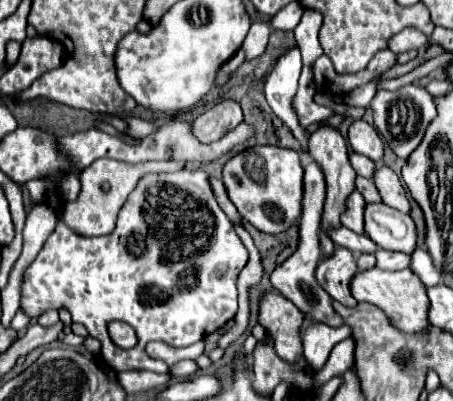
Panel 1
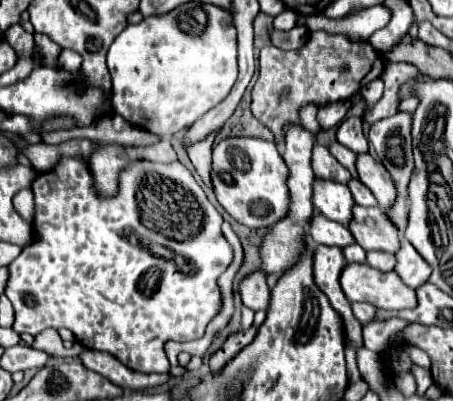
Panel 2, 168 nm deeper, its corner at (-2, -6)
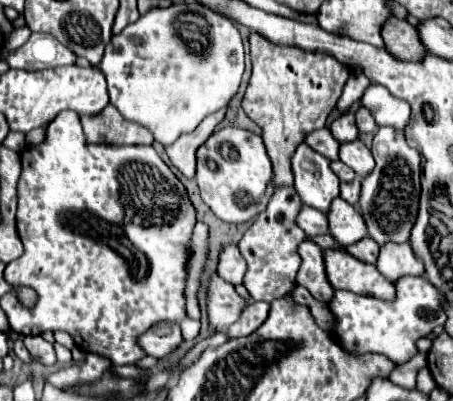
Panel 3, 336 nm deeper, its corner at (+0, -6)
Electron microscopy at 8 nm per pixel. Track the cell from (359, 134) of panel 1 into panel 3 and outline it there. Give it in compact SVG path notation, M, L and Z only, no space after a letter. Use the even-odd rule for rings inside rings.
M346 112L342 114L340 118L336 118L330 126L330 132L332 136L338 140L338 142L352 142L358 138L358 126L356 126L356 120L354 120L354 114L352 112Z

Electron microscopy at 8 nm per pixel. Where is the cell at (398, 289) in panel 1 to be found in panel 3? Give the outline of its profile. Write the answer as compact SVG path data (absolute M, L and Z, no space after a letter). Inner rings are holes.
M326 250L324 256L326 276L336 290L350 290L354 294L366 294L386 302L394 300L394 284L382 278L376 266L362 264L342 250Z

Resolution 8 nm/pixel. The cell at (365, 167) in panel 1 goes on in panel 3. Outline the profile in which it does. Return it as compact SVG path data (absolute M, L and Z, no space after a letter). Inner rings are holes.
M328 128L322 130L314 130L306 136L306 144L312 146L316 152L320 152L322 156L330 158L330 160L338 160L338 142L334 140L334 136L330 134Z

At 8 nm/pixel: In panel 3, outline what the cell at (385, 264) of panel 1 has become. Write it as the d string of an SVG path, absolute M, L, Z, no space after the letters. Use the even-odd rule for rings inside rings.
M364 238L352 246L346 248L350 254L354 254L354 258L358 258L360 262L366 264L376 264L378 260L378 244L372 238Z

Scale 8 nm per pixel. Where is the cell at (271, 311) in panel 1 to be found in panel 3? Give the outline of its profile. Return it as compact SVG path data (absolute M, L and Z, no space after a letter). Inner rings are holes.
M226 246L220 254L218 276L232 286L240 286L242 278L246 276L246 262L238 250L238 246Z

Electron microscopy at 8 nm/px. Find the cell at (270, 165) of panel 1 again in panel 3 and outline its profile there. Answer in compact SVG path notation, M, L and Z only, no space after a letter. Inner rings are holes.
M244 128L216 130L198 148L196 158L196 182L200 196L220 220L244 224L254 220L266 208L266 202L274 194L274 172L264 142L258 134L252 134Z

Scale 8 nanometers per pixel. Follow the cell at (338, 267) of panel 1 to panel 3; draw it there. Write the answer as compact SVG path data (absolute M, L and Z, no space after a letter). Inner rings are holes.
M304 240L304 242L298 246L298 252L300 252L300 256L302 256L302 266L300 266L300 270L298 270L296 284L306 286L316 300L330 302L330 298L334 296L334 288L330 286L330 282L328 282L328 278L326 278L324 250L322 250L316 242Z

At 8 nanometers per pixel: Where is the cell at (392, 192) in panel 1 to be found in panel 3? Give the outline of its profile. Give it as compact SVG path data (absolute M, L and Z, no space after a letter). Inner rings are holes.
M360 140L342 144L340 146L340 160L346 166L350 166L358 174L358 178L366 178L366 174L370 174L370 170L374 170L372 152Z

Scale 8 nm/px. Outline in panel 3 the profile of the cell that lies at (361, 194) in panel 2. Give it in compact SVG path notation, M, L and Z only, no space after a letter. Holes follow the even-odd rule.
M354 178L352 182L344 182L344 184L340 184L340 196L342 196L346 202L350 202L352 206L358 206L360 188L362 188L362 184L360 184L358 178Z

